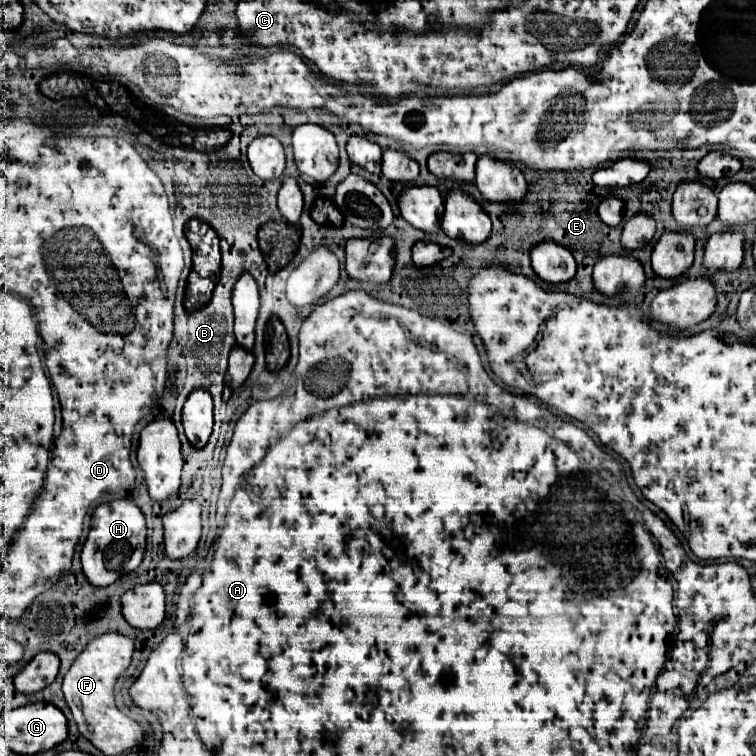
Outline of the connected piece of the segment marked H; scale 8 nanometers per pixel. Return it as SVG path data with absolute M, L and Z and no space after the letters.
M128 499L100 505L92 515L92 531L82 549L82 569L94 587L108 587L122 575L138 569L146 547L146 521L138 505Z

